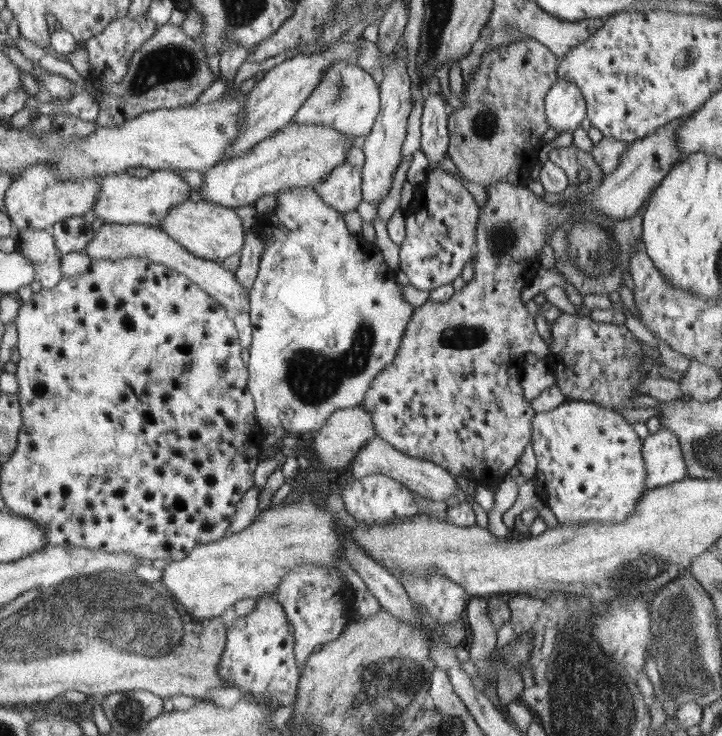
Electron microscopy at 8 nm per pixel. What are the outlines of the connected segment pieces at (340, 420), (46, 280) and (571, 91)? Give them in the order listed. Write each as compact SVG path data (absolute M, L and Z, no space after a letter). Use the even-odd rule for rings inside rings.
M361 405L336 411L330 416L327 424L324 424L324 427L315 435L311 446L314 449L312 454L316 456L316 469L328 470L328 472L334 472L348 466L358 451L364 447L364 443L368 443L370 439L377 436L370 412L366 412Z
M22 230L18 232L17 248L22 256L30 260L30 264L36 268L35 282L46 290L50 290L60 283L63 278L60 271L60 256L58 247L54 244L54 237L48 234L46 230Z
M562 78L548 91L546 109L550 129L554 128L559 135L576 130L587 116L586 100L580 88Z

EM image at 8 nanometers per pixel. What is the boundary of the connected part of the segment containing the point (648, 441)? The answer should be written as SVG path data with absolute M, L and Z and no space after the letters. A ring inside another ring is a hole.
M662 428L648 435L644 439L643 458L644 466L648 468L648 490L687 478L687 461L680 448L680 438L674 432Z

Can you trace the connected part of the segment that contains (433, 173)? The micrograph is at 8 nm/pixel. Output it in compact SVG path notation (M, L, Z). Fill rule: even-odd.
M436 167L430 169L425 181L426 194L422 207L409 211L405 219L405 239L399 246L399 269L404 272L410 285L422 291L432 291L451 284L462 275L462 270L468 262L476 257L476 228L481 214L481 208L476 205L474 196L462 184L460 178Z

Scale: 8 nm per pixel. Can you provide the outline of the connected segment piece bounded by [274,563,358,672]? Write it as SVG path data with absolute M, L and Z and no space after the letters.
M298 563L290 573L284 575L280 586L276 587L276 600L284 607L288 614L293 632L296 638L297 666L303 672L307 658L321 645L339 639L348 625L356 619L357 611L348 611L353 606L352 584L347 579L340 579L338 575L332 575L332 569L326 571L326 567L312 565L310 563Z

